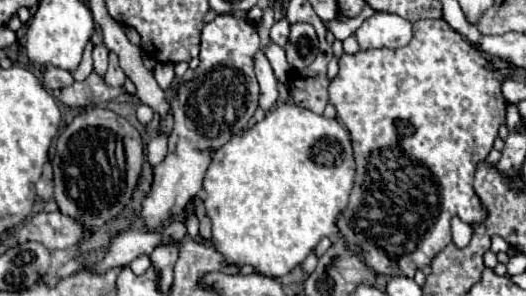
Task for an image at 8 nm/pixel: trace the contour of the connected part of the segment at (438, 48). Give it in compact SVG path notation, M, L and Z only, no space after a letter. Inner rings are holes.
M418 20L414 22L414 38L404 48L378 48L378 50L366 50L358 54L342 54L340 56L340 70L336 78L330 82L330 104L338 112L338 120L348 128L354 148L354 160L356 160L356 176L354 176L354 188L350 192L350 202L346 206L346 212L338 216L338 230L346 244L350 244L352 252L358 252L362 256L362 262L372 268L376 274L384 276L406 276L414 278L416 270L422 270L422 266L430 264L432 258L450 244L452 232L450 232L450 220L458 216L462 222L476 224L484 218L484 208L472 188L476 166L488 156L492 150L492 144L498 136L500 124L506 122L506 100L500 92L500 80L506 78L508 72L486 70L486 58L480 54L476 46L470 46L460 38L458 32L454 32L446 20Z

